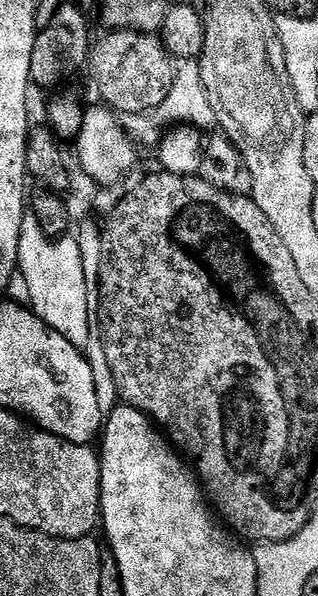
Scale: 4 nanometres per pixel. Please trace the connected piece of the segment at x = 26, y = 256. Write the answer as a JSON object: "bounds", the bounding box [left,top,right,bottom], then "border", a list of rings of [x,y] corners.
{"bounds":[18,212,94,351],"border":[[[31,212],[25,213],[22,220],[22,232],[20,233],[20,243],[18,244],[18,274],[24,277],[24,286],[28,289],[27,301],[30,308],[42,319],[50,328],[54,328],[70,344],[74,344],[81,350],[87,351],[88,341],[94,338],[94,318],[88,315],[88,294],[90,288],[86,284],[86,272],[82,272],[82,252],[78,248],[75,237],[61,236],[52,238],[38,224],[38,220]]]}

